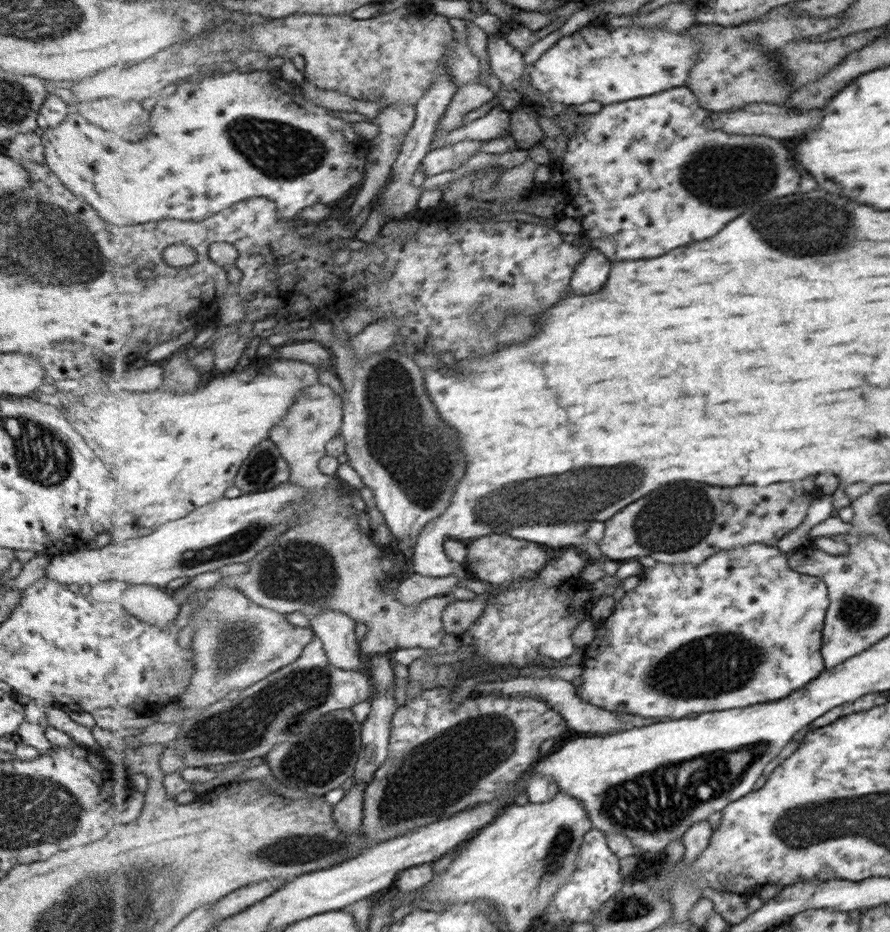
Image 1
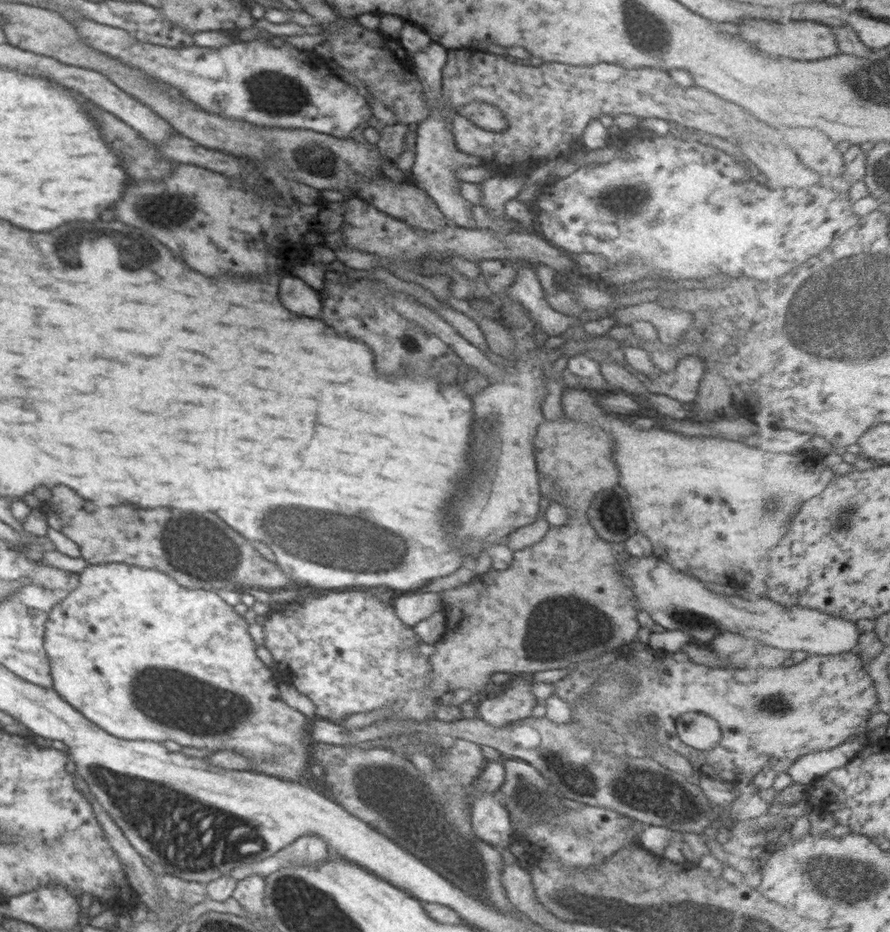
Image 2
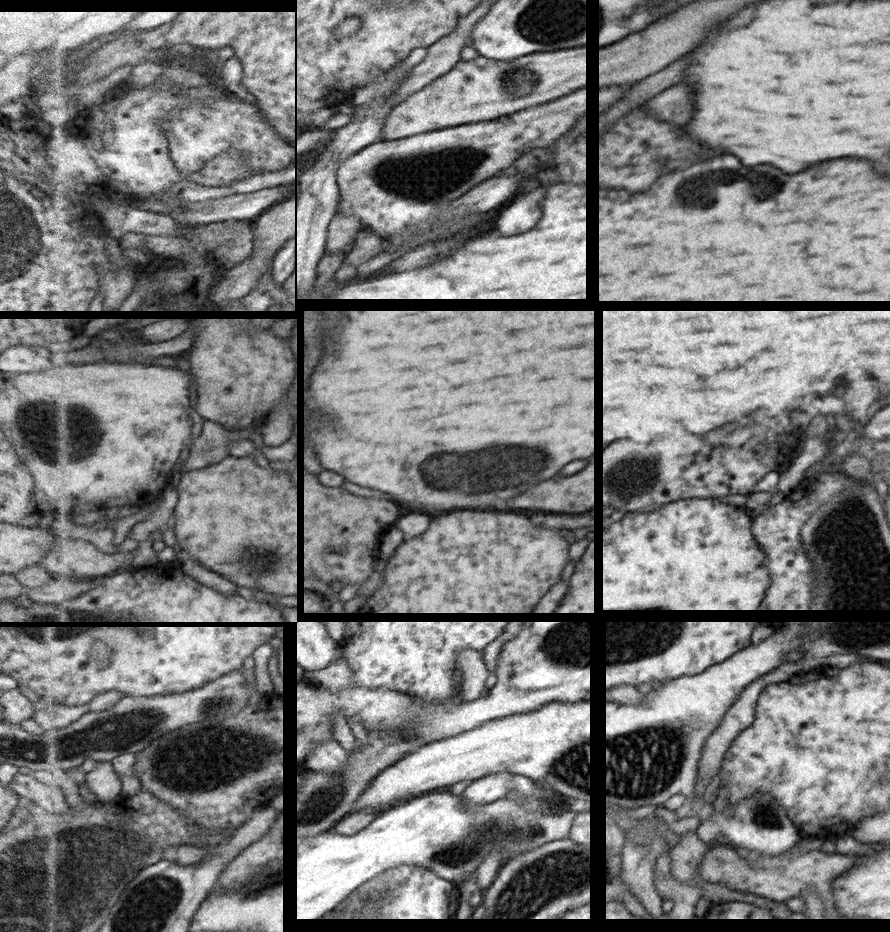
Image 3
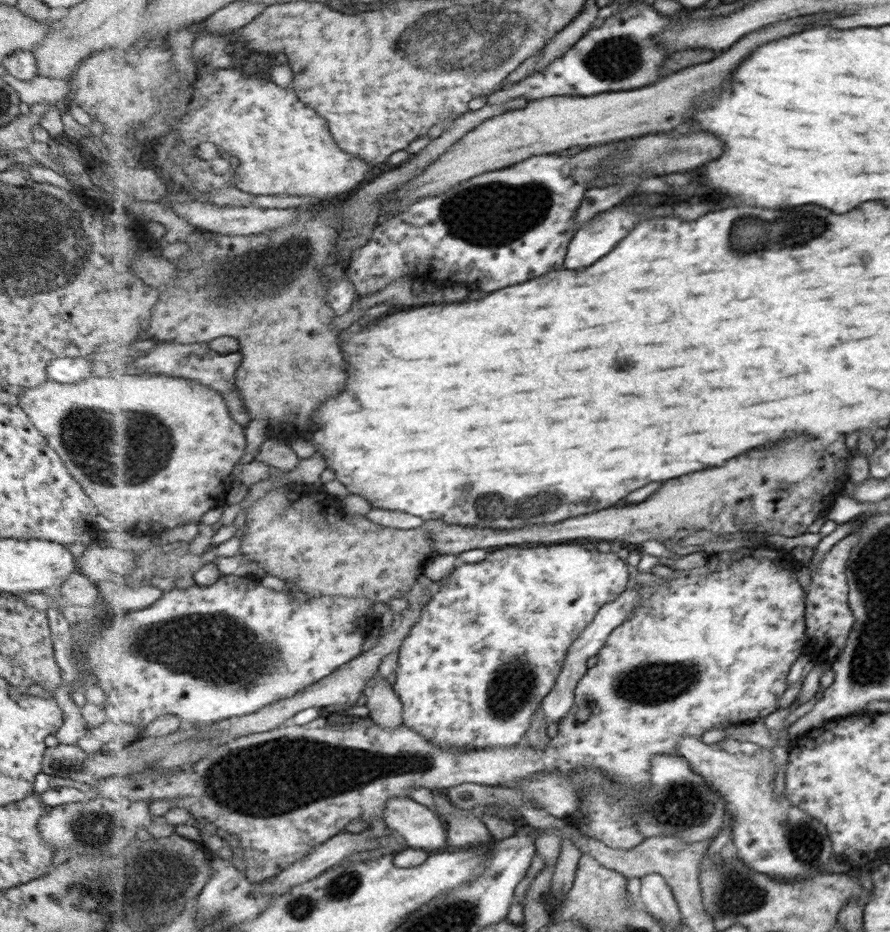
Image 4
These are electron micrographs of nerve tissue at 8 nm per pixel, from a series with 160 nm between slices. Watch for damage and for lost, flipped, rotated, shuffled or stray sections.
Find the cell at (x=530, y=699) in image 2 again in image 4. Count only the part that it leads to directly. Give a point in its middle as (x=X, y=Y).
(x=387, y=708)

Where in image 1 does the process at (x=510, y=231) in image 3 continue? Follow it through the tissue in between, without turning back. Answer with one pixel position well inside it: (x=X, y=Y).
(x=592, y=276)

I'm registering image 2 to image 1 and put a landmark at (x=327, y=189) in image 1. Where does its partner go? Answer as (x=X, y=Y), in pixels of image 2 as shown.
(x=565, y=239)

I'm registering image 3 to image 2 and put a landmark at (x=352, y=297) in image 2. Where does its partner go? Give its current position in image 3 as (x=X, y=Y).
(x=471, y=220)

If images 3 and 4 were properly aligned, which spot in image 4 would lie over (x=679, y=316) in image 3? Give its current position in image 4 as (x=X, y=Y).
(x=727, y=356)

